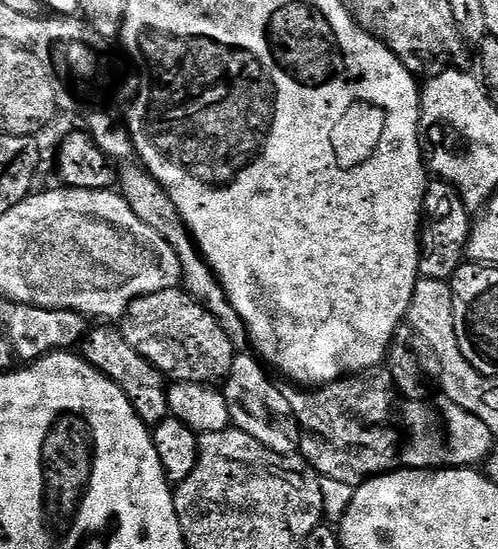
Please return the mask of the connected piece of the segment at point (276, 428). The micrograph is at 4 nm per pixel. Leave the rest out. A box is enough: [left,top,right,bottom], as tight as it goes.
[222,351,300,455]

